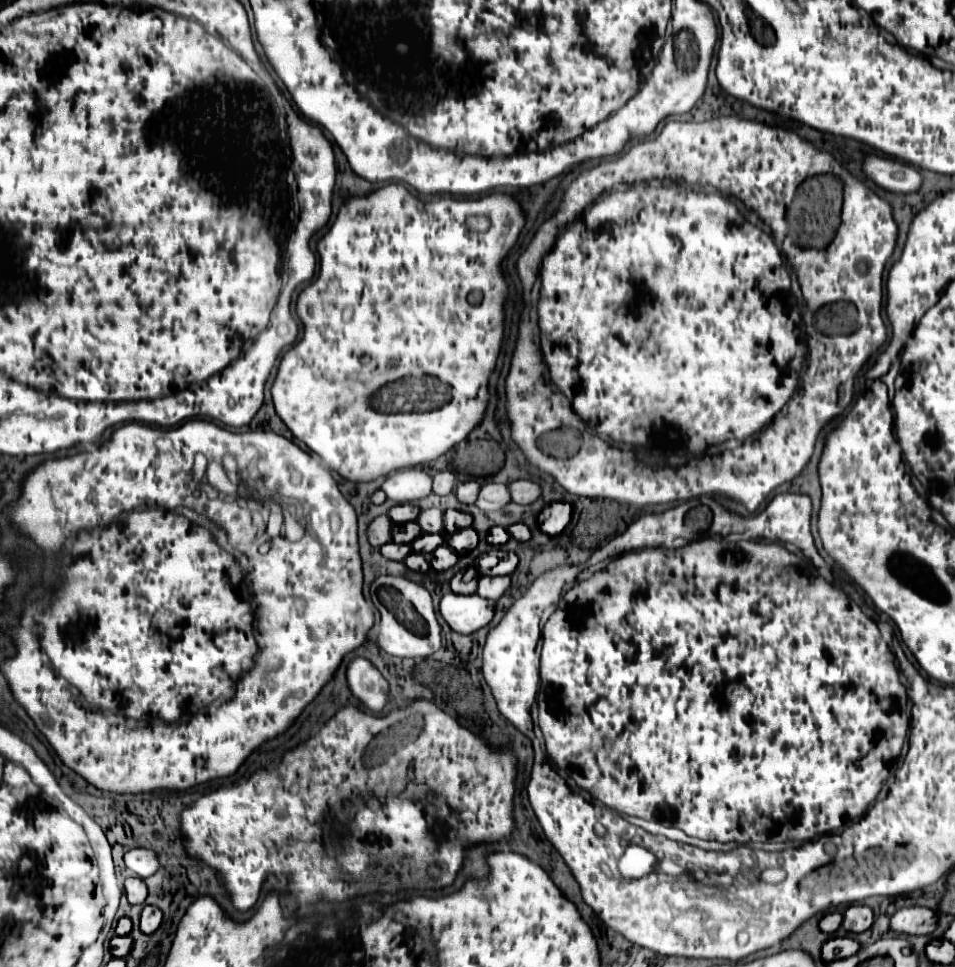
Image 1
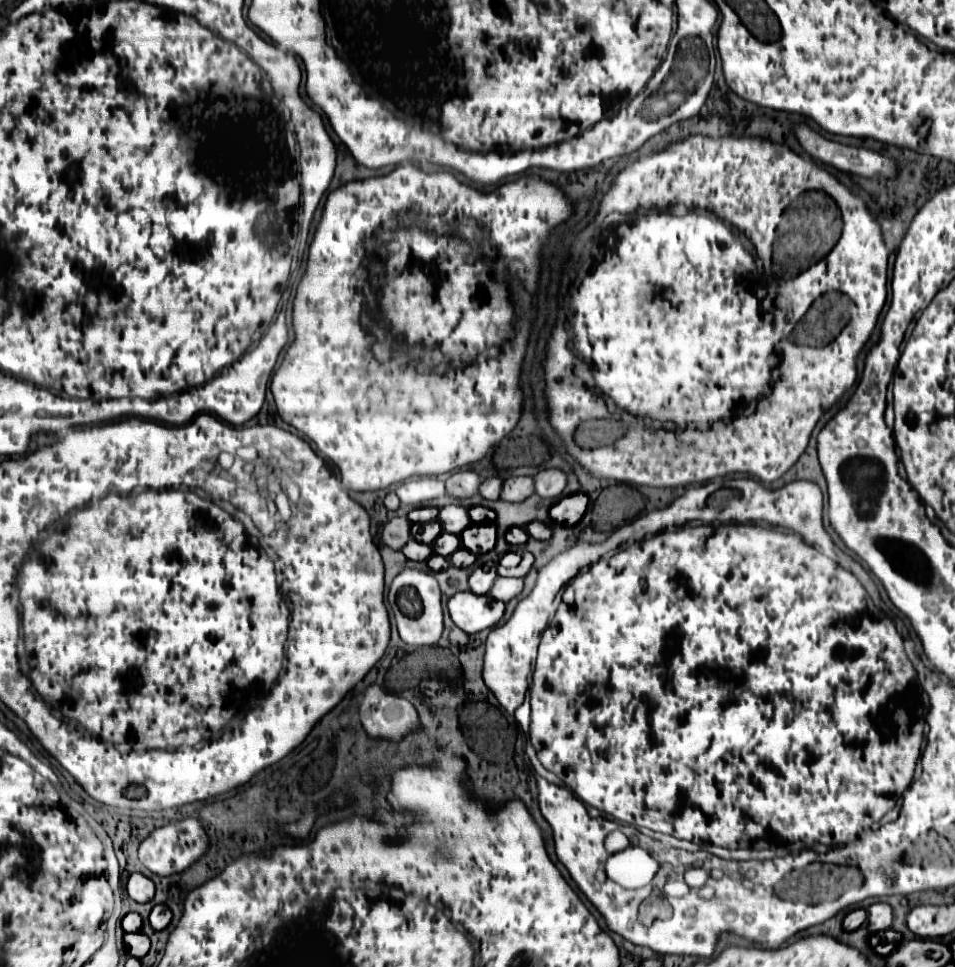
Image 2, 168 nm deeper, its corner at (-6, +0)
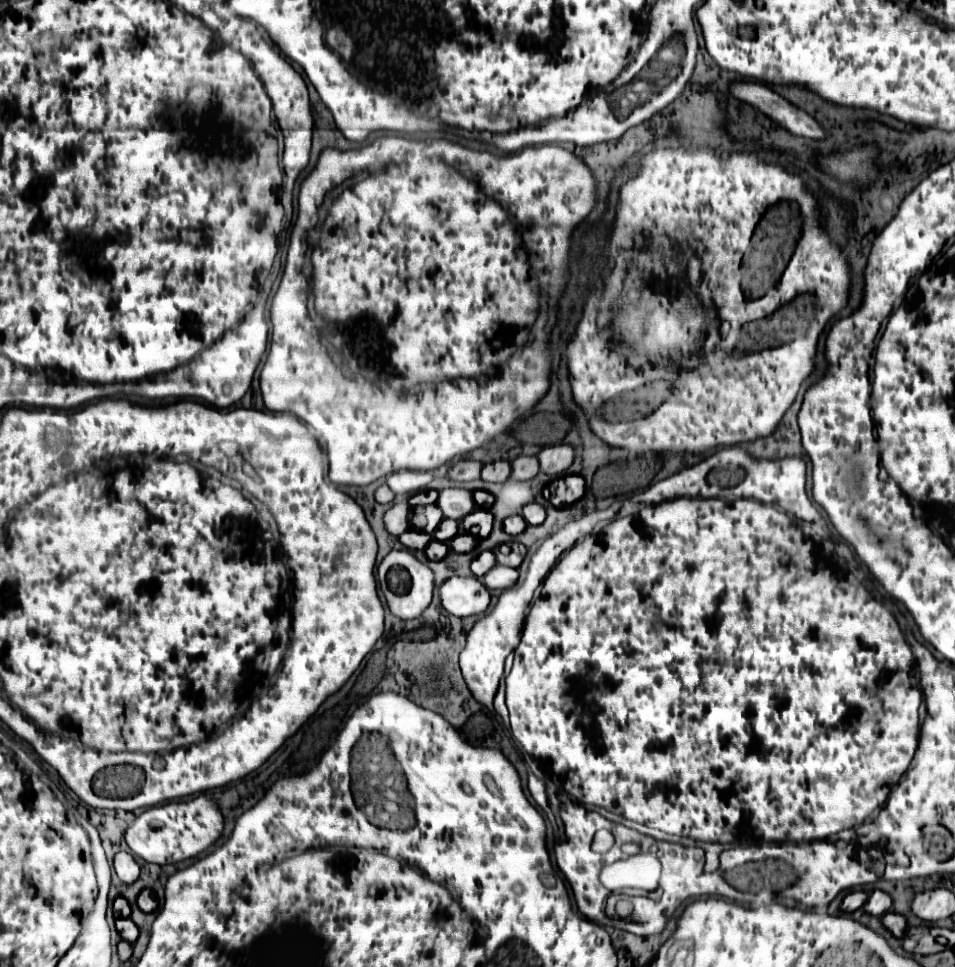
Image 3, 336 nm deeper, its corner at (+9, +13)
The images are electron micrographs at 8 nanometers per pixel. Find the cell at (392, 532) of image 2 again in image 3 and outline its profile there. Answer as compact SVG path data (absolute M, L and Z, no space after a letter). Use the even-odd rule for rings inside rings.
M408 502L394 504L394 506L386 512L384 522L386 522L386 528L388 528L388 532L390 532L390 534L400 536L402 532L406 532L406 530L410 528L408 512L410 512L410 504L408 504Z

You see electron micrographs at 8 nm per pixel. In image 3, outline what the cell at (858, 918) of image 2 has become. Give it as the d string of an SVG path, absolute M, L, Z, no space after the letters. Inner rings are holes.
M850 892L850 894L842 900L842 912L854 912L854 910L862 908L866 900L868 900L868 894L866 894L866 892Z

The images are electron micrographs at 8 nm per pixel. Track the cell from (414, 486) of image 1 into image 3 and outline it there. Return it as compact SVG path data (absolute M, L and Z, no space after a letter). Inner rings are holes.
M402 470L394 472L386 478L386 484L392 488L394 494L416 494L424 490L432 482L430 472L414 472L414 470Z

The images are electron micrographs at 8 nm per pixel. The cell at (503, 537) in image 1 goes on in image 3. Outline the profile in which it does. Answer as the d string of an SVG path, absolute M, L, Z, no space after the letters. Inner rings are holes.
M510 516L508 520L504 520L504 532L516 536L516 534L522 534L526 530L526 520L522 516Z

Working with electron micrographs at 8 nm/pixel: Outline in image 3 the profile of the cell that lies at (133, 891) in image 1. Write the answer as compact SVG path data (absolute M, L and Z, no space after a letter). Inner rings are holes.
M118 852L114 856L114 870L118 874L118 878L124 882L124 884L132 884L136 882L138 874L140 874L140 866L136 864L136 860L132 858L132 854L128 852Z

